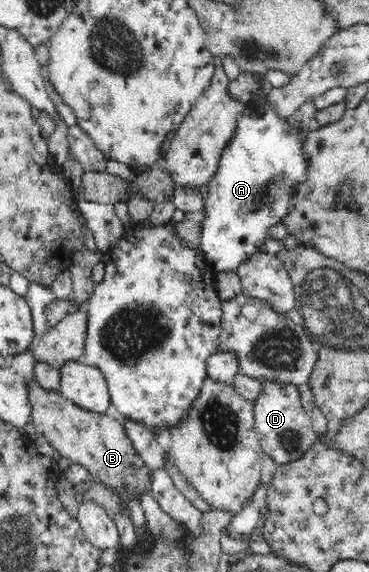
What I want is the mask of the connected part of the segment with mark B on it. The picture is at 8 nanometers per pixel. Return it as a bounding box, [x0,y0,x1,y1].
[29,381,154,509]

